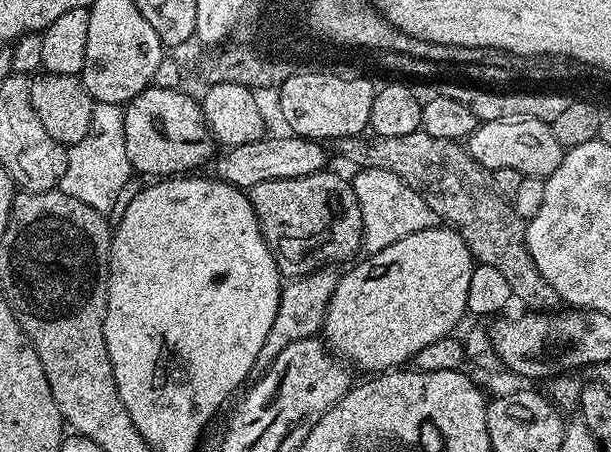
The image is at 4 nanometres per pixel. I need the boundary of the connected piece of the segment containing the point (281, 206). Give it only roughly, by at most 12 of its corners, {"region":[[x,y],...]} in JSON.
{"region":[[329,172],[247,196],[282,278],[352,262],[364,221]]}

